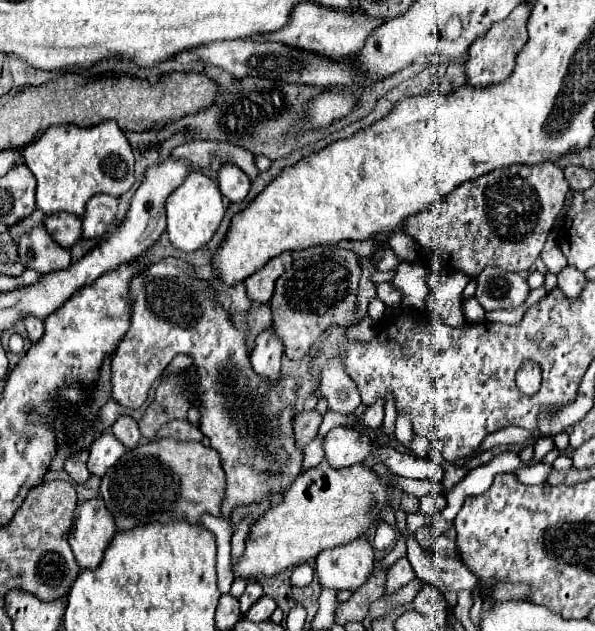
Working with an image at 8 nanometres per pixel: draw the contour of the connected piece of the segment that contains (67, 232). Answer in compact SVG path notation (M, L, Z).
M53 214L43 218L49 236L63 248L71 248L81 238L81 218L75 214Z

